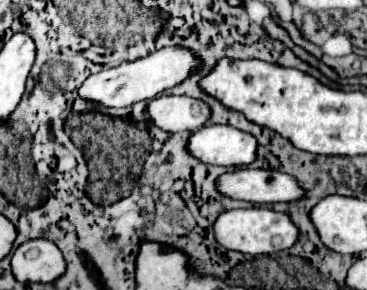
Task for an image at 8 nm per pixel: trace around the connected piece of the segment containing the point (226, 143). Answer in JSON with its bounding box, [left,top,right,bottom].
[188,125,258,167]

